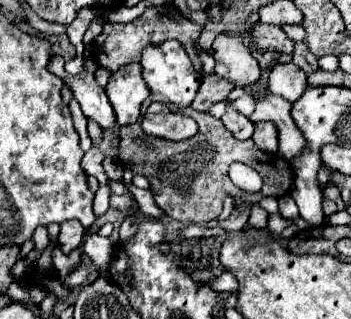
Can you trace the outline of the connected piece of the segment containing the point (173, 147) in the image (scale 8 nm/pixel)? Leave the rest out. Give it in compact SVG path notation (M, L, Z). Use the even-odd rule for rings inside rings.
M182 108L180 114L190 116L198 122L198 134L188 140L180 140L180 142L148 136L144 134L140 122L120 128L120 156L118 158L130 162L134 168L134 174L144 174L150 180L150 188L156 194L156 204L168 216L180 222L188 222L188 224L206 224L220 214L226 196L230 196L234 204L240 206L240 204L256 204L264 196L280 198L290 192L294 184L292 172L278 170L274 164L266 162L260 156L260 150L256 148L252 138L242 140L242 142L236 140L232 132L226 130L222 120L208 112L196 112L192 108ZM134 136L140 136L146 142L152 142L154 150L144 150L138 144L134 144ZM232 162L244 162L252 166L264 178L262 190L256 194L248 194L236 188L228 178L228 166Z

